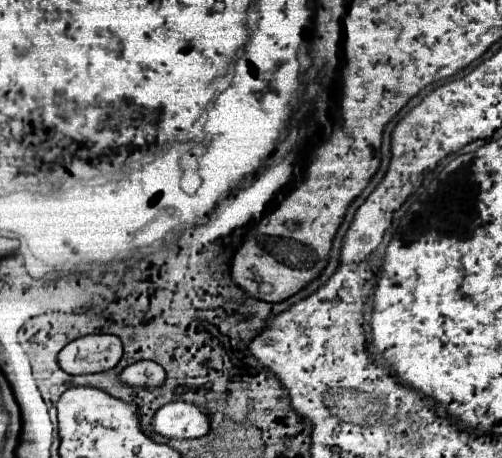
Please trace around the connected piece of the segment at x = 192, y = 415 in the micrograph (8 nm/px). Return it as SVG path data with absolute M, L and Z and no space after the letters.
M174 401L156 411L152 429L166 439L192 439L208 433L208 415L196 405Z

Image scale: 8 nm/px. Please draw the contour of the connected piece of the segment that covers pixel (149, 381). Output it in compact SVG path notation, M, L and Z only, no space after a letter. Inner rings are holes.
M136 361L120 371L120 381L128 387L138 389L158 389L164 385L164 369L154 361Z

